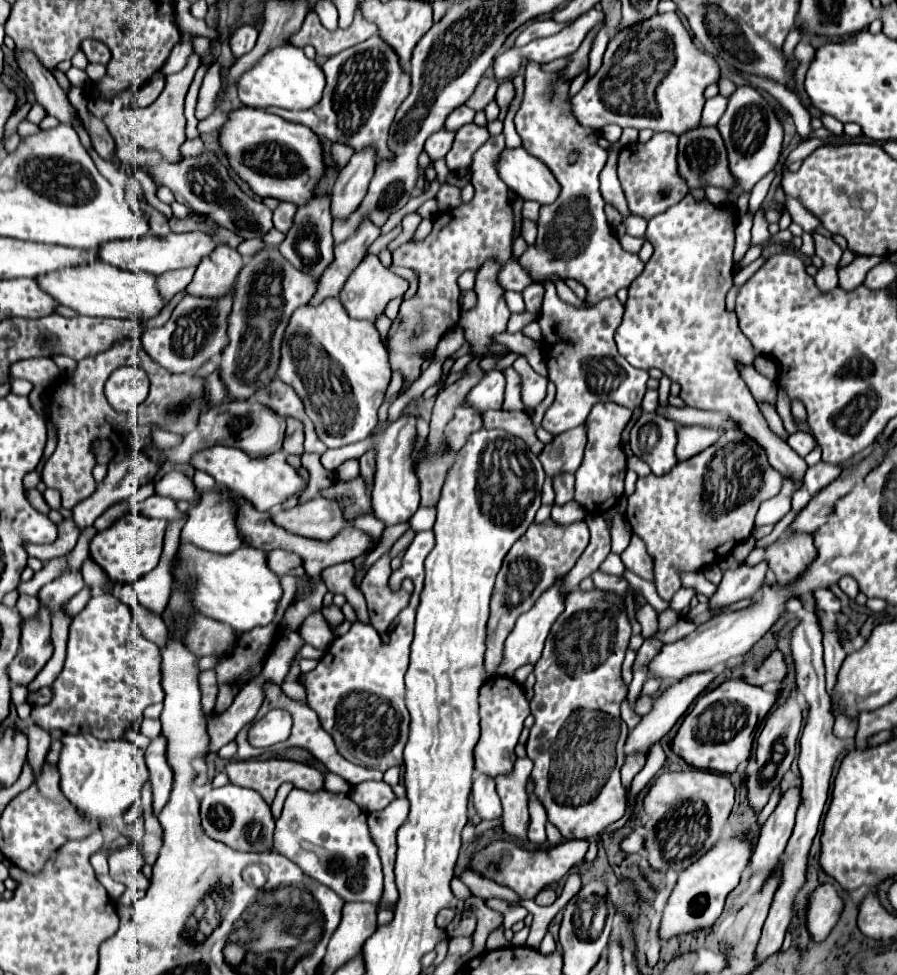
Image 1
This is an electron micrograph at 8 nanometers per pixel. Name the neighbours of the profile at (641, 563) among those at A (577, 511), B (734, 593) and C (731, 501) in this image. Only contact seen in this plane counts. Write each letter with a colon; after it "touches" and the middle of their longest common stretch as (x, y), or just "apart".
A: apart
B: apart
C: touches (648, 553)

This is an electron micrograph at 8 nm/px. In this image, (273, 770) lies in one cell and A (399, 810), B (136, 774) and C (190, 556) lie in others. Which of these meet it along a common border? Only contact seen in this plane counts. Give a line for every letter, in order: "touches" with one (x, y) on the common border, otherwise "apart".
A: apart
B: apart
C: apart

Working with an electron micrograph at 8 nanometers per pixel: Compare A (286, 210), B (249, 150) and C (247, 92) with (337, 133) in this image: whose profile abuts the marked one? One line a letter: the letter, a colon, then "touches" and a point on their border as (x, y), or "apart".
A: apart
B: touches (294, 122)
C: touches (304, 108)

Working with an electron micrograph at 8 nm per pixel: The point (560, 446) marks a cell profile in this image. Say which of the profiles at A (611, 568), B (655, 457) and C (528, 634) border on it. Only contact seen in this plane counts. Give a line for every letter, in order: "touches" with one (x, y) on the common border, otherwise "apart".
A: apart
B: apart
C: apart

